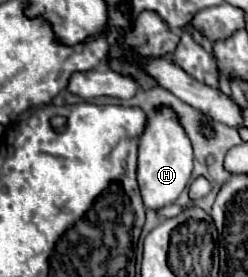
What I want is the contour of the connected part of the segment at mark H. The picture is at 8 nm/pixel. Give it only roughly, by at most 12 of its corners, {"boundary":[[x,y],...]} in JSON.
{"boundary":[[171,109],[139,137],[137,183],[145,209],[177,201],[193,149]]}

